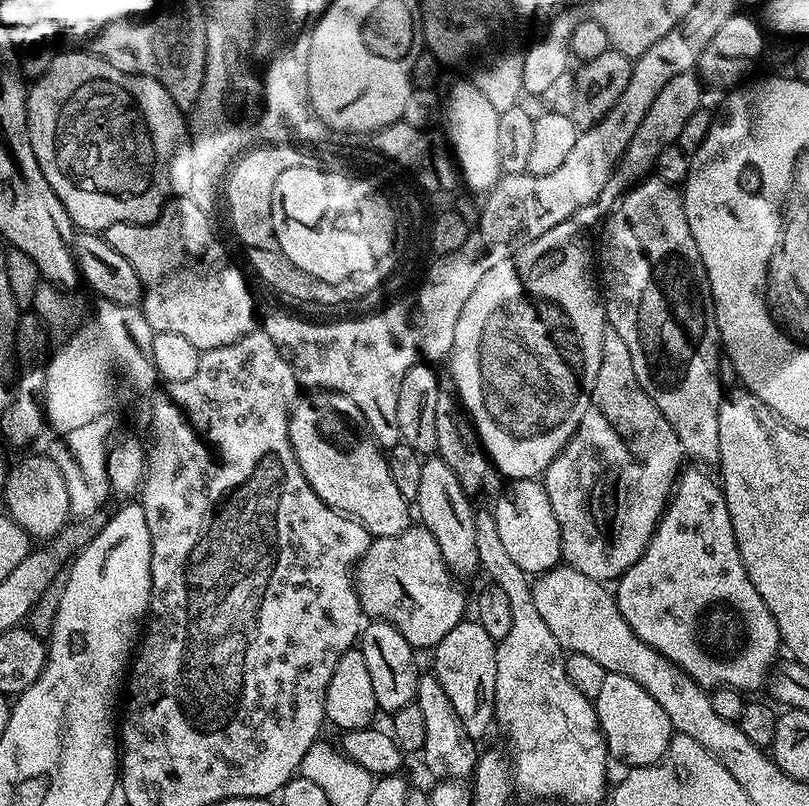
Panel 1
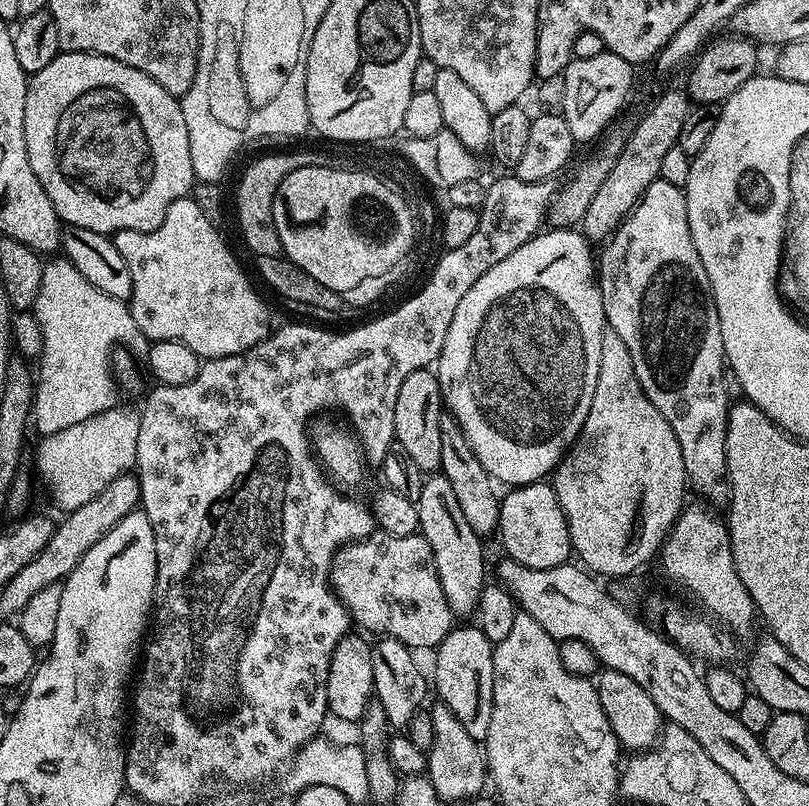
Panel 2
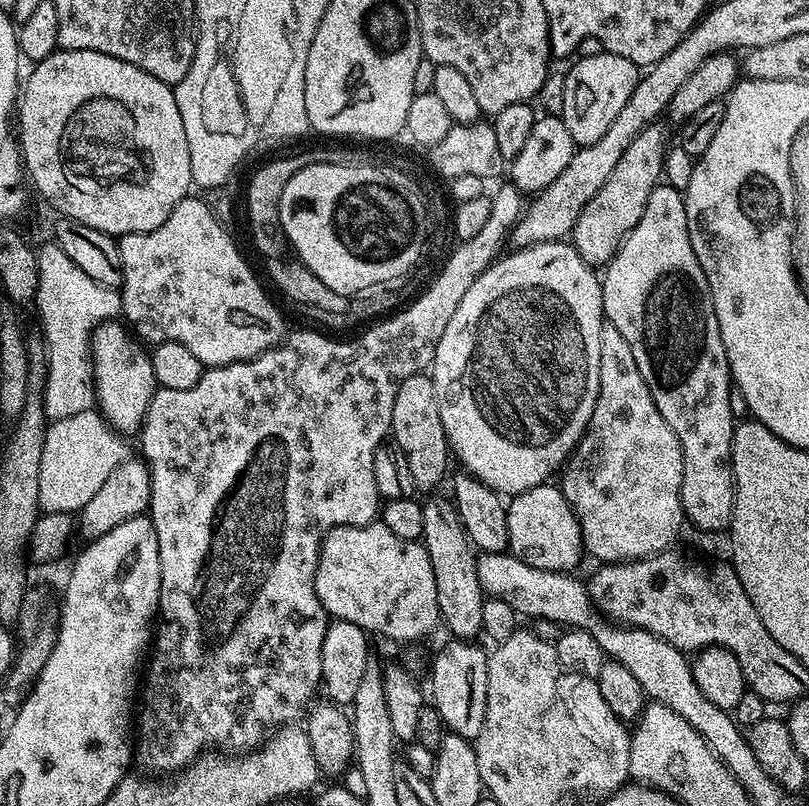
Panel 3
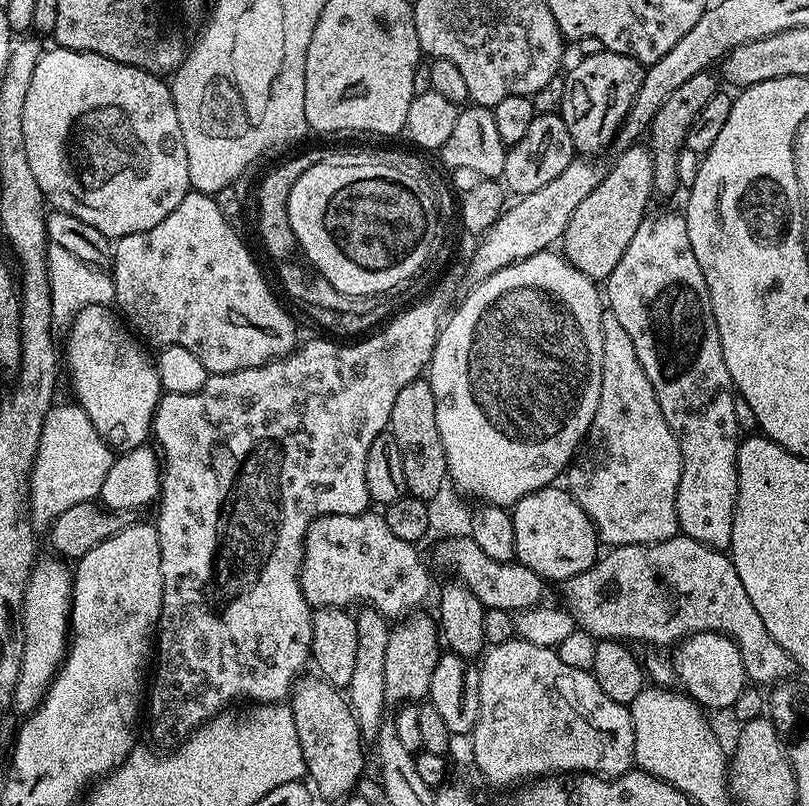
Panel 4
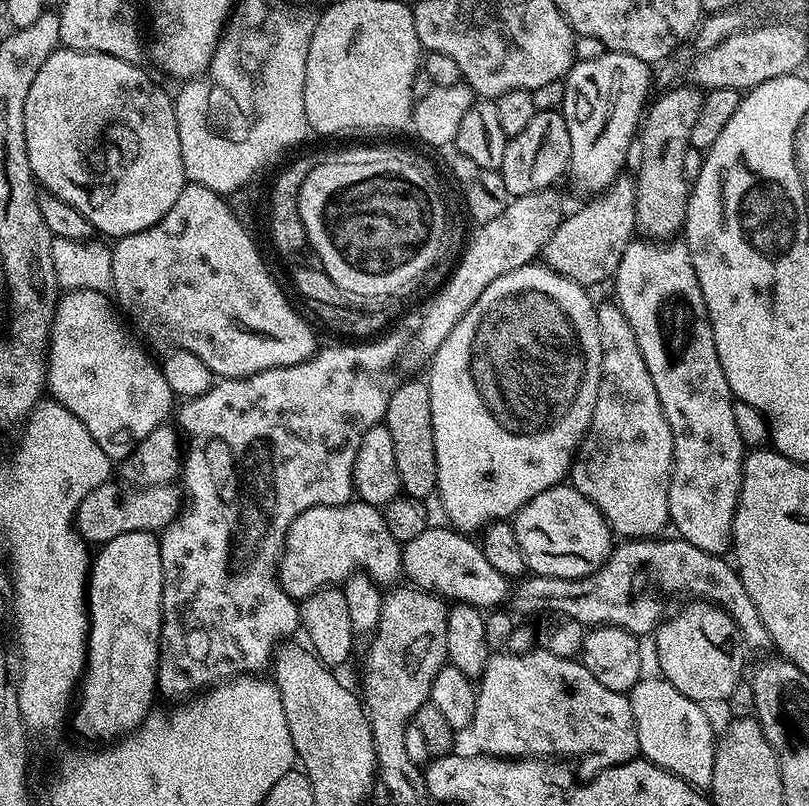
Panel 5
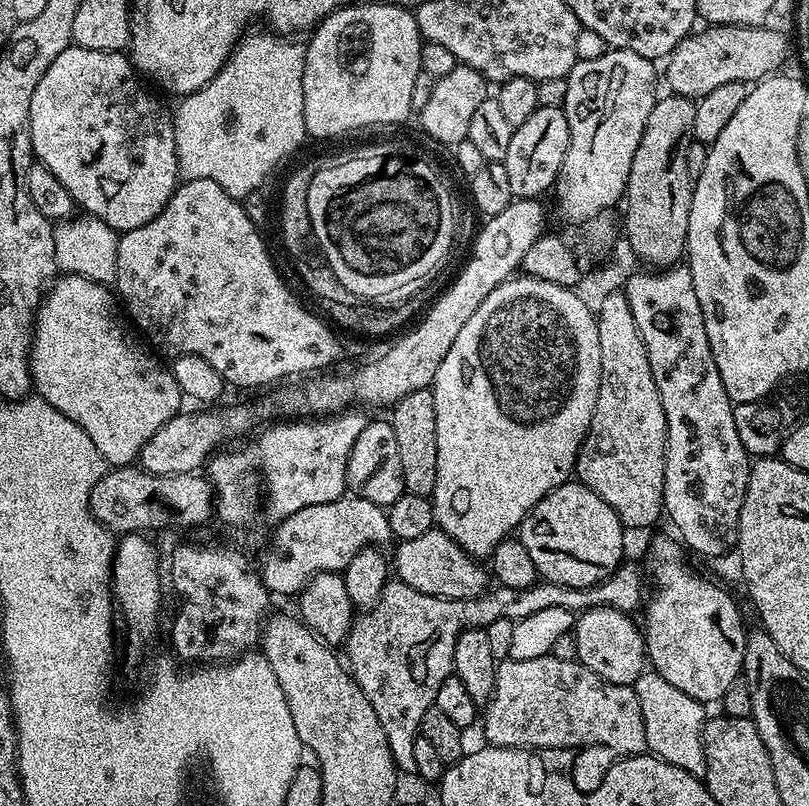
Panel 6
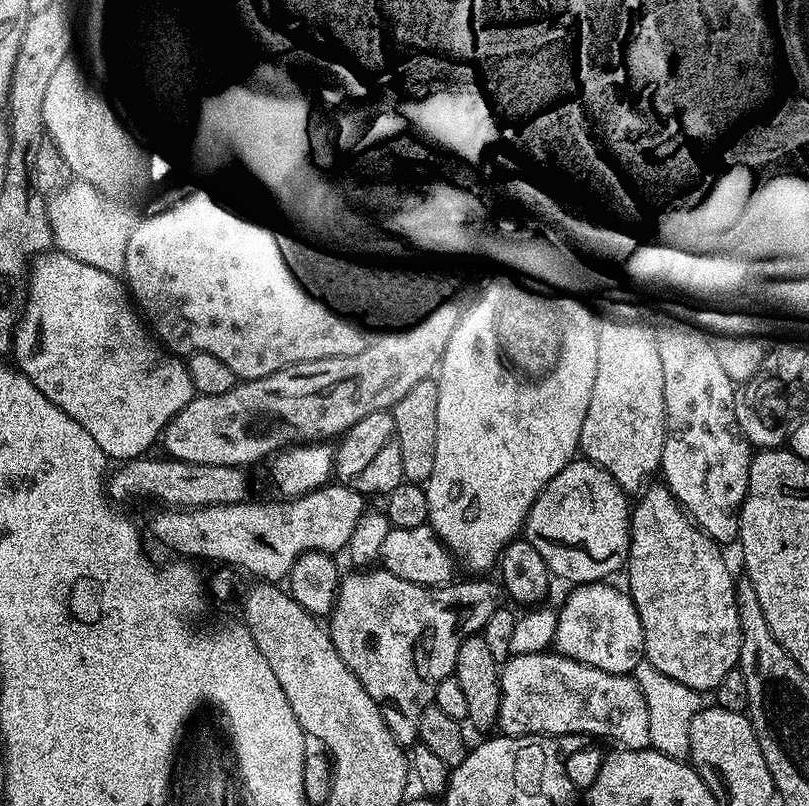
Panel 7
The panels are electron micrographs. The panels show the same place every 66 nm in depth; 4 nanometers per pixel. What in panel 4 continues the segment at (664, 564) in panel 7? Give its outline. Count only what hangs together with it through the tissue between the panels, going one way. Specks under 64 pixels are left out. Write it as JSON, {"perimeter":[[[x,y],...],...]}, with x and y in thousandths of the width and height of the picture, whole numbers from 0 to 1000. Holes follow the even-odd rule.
{"perimeter":[[[860,784],[857,789],[839,795],[829,810],[831,833],[834,842],[847,854],[849,867],[859,871],[867,880],[904,880],[912,861],[922,852],[917,811],[910,798],[891,784]]]}

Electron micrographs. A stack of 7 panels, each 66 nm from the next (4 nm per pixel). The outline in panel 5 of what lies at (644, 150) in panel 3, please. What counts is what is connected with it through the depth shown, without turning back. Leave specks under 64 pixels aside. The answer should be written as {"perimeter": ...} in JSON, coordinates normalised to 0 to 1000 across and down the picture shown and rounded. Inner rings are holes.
{"perimeter":[[[768,216],[754,232],[723,247],[727,249],[713,263],[703,262],[692,274],[690,285],[680,290],[680,300],[675,300],[670,314],[672,331],[723,355],[747,352],[750,347],[753,351],[761,341],[764,325],[769,325],[769,315],[774,315],[774,305],[781,301],[789,288],[785,273],[785,233],[785,222],[780,217]]]}

